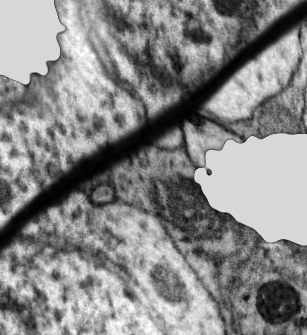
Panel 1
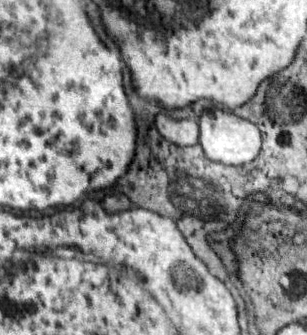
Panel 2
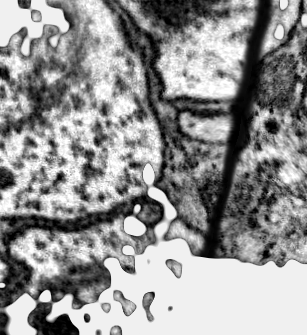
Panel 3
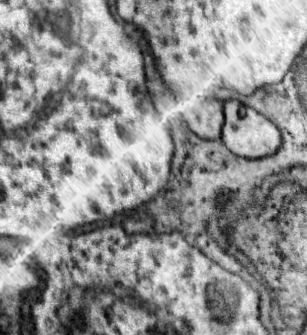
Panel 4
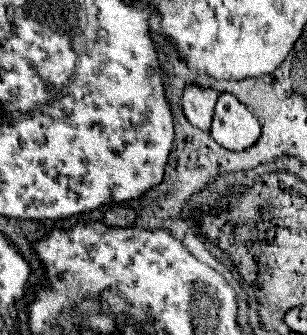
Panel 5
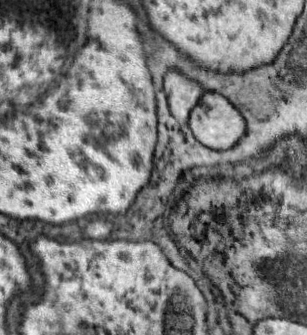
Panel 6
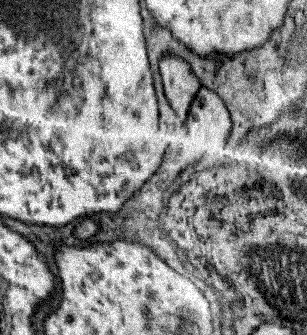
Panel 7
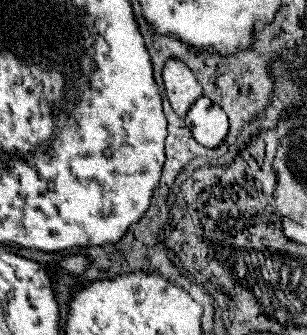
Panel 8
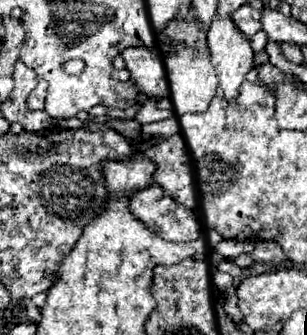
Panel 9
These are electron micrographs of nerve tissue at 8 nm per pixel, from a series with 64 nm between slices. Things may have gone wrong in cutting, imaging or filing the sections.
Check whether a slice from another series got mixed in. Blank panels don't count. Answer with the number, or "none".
9

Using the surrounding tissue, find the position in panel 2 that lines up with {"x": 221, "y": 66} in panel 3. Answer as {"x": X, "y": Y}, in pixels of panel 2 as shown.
{"x": 191, "y": 59}

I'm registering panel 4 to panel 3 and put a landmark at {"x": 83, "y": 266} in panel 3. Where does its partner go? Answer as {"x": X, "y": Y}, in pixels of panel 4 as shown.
{"x": 81, "y": 269}

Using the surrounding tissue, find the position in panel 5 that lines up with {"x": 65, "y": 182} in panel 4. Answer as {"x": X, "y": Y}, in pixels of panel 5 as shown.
{"x": 64, "y": 163}

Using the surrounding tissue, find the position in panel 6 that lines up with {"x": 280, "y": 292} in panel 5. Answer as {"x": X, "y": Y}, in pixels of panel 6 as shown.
{"x": 261, "y": 303}

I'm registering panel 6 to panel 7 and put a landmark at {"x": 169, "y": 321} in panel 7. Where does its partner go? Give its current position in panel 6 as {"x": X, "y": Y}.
{"x": 157, "y": 314}

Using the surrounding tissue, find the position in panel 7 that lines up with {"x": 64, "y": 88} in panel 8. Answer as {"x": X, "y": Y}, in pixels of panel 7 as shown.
{"x": 65, "y": 66}

